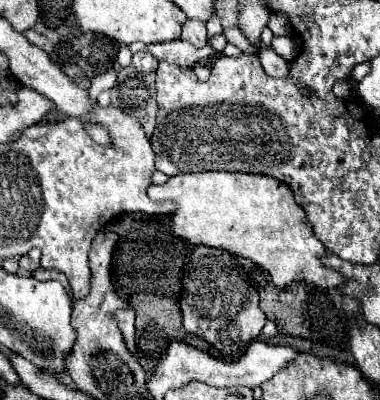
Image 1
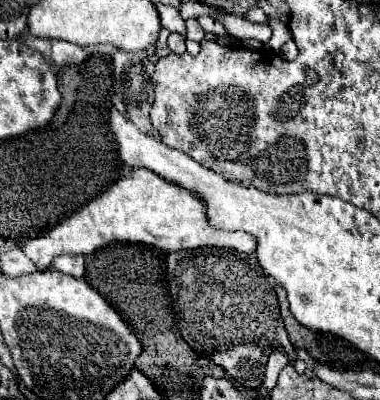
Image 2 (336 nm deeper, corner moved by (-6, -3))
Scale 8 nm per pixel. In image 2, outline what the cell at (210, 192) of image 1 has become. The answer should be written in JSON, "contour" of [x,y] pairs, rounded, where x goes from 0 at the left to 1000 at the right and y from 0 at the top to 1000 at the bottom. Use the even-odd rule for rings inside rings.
{"contour":[[[358,420],[342,440],[316,445],[274,485],[237,500],[211,530],[153,560],[137,580],[74,600],[63,610],[63,635],[105,670],[121,670],[158,635],[237,635],[289,605],[368,605],[437,630],[516,625],[532,615],[611,620],[647,635],[674,630],[674,600],[653,580],[553,570],[542,520],[511,480],[384,420]]]}

